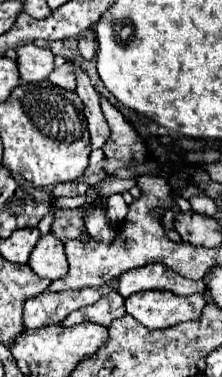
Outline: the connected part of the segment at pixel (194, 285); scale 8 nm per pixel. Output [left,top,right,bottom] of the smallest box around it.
[118,264,206,298]

